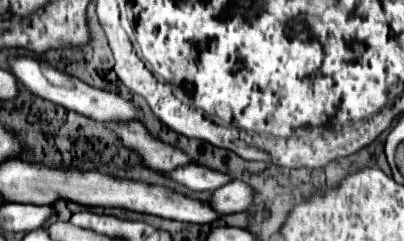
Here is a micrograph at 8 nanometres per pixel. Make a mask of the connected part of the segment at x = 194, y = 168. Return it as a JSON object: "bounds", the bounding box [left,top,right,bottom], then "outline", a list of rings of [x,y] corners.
{"bounds":[168,164,234,192],"outline":[[[190,164],[190,166],[182,166],[176,168],[174,172],[168,174],[170,178],[174,178],[176,182],[188,186],[190,190],[202,192],[202,190],[218,190],[220,186],[232,182],[234,178],[228,178],[228,174],[220,174],[218,170],[200,166],[200,164]]]}

